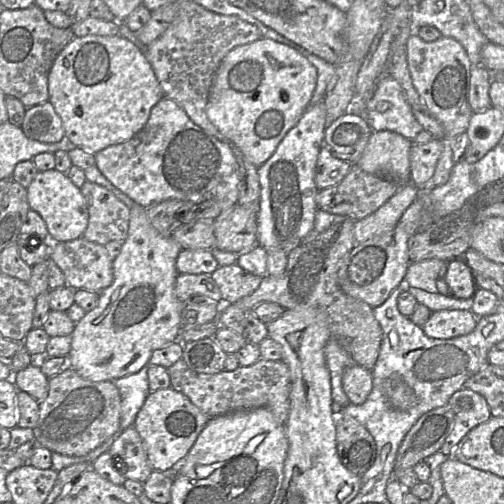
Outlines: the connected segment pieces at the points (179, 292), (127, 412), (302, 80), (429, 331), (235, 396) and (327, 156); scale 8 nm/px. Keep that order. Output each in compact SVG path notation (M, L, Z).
M181 274L175 281L175 294L182 302L187 302L194 297L201 297L210 301L222 301L221 291L210 274Z
M149 366L113 381L121 395L120 431L133 426L138 412L151 392L147 376Z
M269 38L234 47L221 61L208 97L209 120L227 141L259 167L311 104L317 69L296 49Z
M440 310L431 312L422 330L430 338L450 339L471 333L477 320L471 310Z
M181 358L168 367L167 370L170 376L171 387L188 397L189 400L209 418L240 410L265 408L273 414L278 423L285 424L287 421L290 408L289 394L291 378L288 366L282 360L274 361L260 358L252 365L240 365L233 371L223 370L219 373L207 374L195 372L189 368L183 358Z
M323 145L316 164L317 188L322 190L337 185L347 176L351 167L351 163L339 159L326 145Z

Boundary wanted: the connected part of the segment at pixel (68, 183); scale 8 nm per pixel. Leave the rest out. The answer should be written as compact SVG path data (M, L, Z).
M56 169L38 171L27 188L28 204L45 221L52 243L71 241L83 236L88 224L89 212L84 196L67 176Z

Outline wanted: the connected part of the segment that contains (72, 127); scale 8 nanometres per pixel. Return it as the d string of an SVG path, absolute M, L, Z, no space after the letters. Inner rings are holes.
M119 34L116 36L88 35L84 37L74 37L60 52L53 63L48 77L48 93L49 102L62 120L63 128L65 130L65 139L75 146L75 148L81 148L92 154L96 154L109 146L121 144L137 135L146 125L150 117L151 109L164 97L163 90L156 78L152 66L145 56L144 49L138 47ZM76 109L81 110L80 115L76 114Z

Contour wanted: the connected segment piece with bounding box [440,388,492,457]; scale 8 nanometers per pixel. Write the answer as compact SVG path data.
M470 389L456 391L447 405L454 413L454 426L440 452L452 457L452 452L460 440L473 428L488 421L492 415L485 398Z

